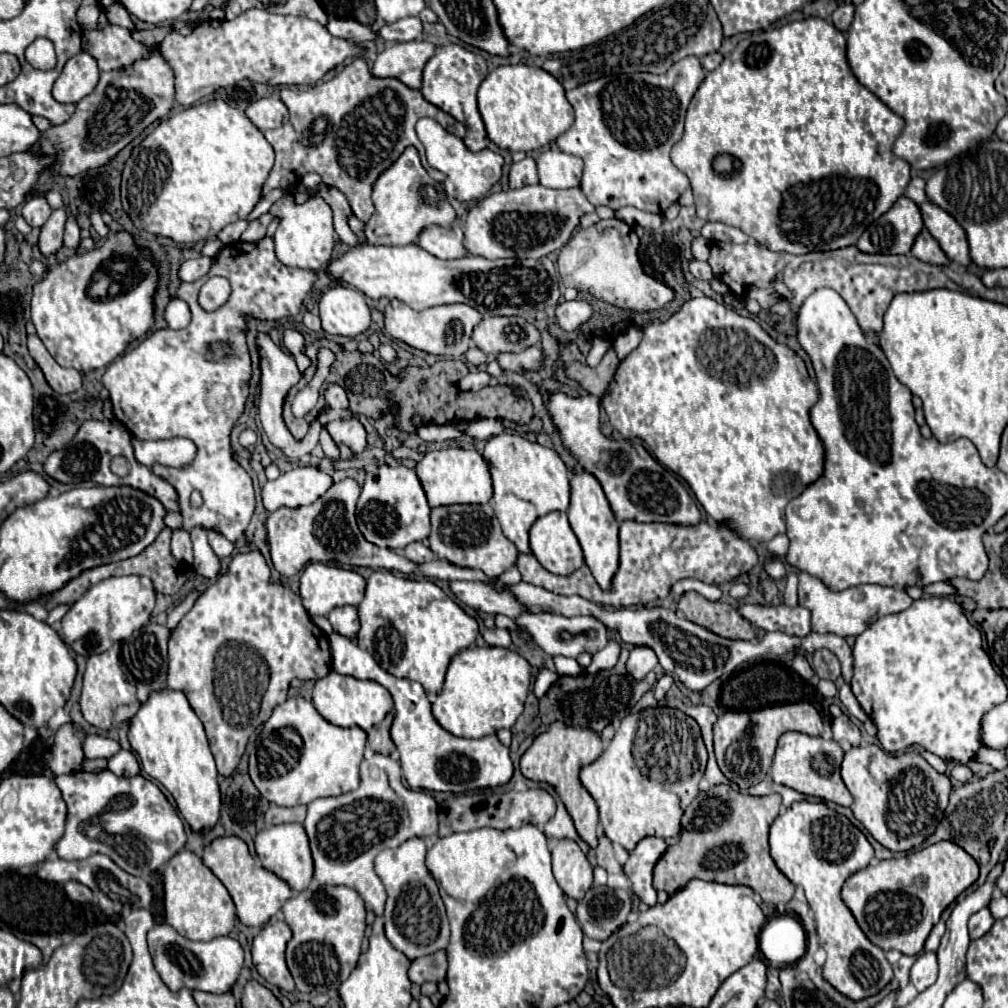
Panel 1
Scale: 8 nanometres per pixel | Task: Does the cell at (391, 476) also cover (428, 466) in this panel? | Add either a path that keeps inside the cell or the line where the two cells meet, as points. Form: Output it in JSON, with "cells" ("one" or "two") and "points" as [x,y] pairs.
{"cells":"two","points":[[414,469],[420,484],[423,486],[423,491],[425,491],[430,508]]}

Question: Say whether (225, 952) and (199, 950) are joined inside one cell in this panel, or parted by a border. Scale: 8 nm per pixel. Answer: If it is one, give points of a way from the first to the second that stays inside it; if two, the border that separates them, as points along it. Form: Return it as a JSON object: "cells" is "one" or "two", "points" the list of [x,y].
{"cells":"one","points":[[222,950]]}

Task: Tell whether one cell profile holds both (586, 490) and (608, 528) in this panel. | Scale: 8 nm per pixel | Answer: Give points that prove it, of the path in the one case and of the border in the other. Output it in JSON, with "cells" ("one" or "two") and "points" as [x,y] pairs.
{"cells":"one","points":[[602,519]]}

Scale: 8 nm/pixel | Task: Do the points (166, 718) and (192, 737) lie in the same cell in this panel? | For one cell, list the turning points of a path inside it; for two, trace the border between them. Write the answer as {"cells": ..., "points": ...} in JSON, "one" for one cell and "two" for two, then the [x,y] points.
{"cells":"one","points":[[180,725]]}

